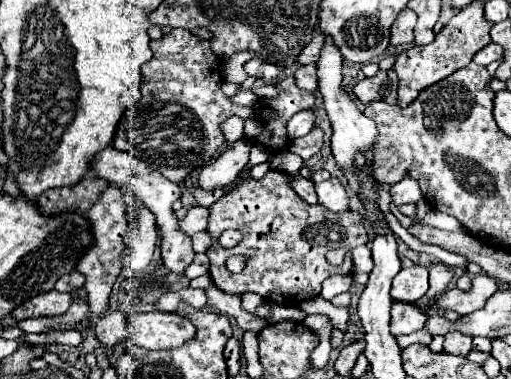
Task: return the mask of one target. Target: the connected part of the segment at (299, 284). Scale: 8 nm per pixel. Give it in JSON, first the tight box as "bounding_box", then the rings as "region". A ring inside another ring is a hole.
{"bounding_box":[207,170,367,306],"region":[[[269,170],[261,180],[243,174],[241,182],[209,208],[209,214],[207,232],[215,238],[215,244],[207,250],[211,260],[209,276],[213,278],[213,284],[227,294],[255,292],[261,298],[283,306],[295,306],[303,300],[315,298],[321,292],[325,278],[351,272],[351,254],[345,254],[341,266],[331,266],[325,258],[329,250],[353,250],[355,246],[367,244],[367,228],[359,214],[351,210],[333,214],[321,204],[307,204],[291,188],[289,176],[281,170]],[[227,228],[235,228],[243,234],[243,240],[235,248],[223,248],[217,244],[217,238]],[[233,254],[241,254],[247,260],[245,270],[239,274],[229,272],[225,266],[225,260]]]}

